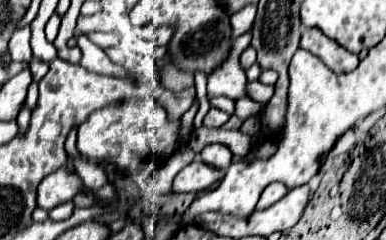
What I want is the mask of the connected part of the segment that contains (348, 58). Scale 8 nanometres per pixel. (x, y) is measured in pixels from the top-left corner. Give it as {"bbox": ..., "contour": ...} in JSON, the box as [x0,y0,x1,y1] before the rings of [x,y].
{"bbox":[301,28,359,74],"contour":[[[305,28],[303,30],[301,48],[311,50],[315,56],[319,56],[337,74],[351,72],[359,64],[359,56],[357,54],[349,52],[341,44],[335,44],[319,28]]]}

